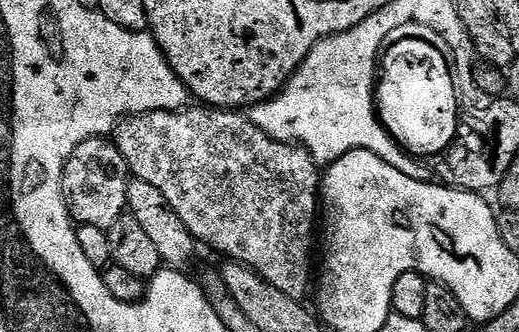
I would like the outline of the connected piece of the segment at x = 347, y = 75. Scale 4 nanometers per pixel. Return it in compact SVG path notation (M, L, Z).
M349 28L346 32L338 32L336 36L325 38L329 44L320 40L318 43L321 48L314 46L317 52L311 49L304 57L309 64L302 60L300 68L286 80L280 92L248 109L249 121L259 126L259 130L263 130L271 138L292 142L306 148L318 165L328 166L351 150L366 148L368 152L373 152L379 158L383 158L383 162L395 166L395 170L416 180L422 179L422 161L402 151L397 141L389 135L389 131L377 118L375 81L379 76L379 56L373 52L373 28L369 28L369 32L365 32L365 28L361 28L361 32L355 32Z

